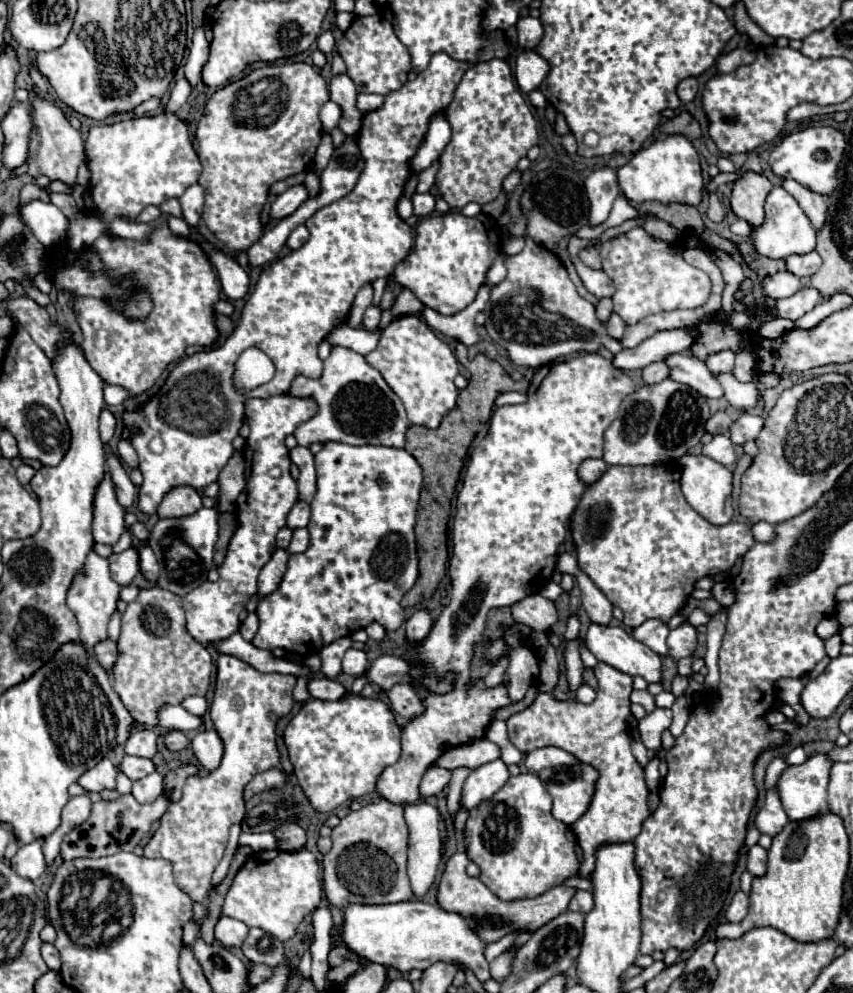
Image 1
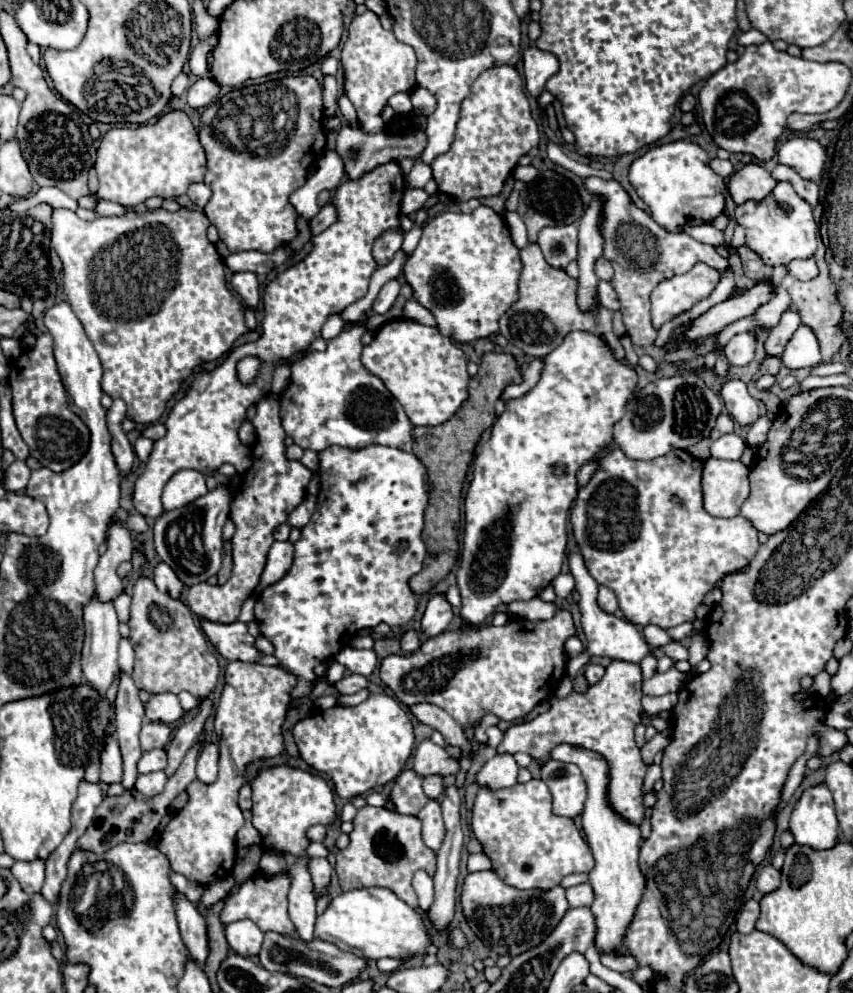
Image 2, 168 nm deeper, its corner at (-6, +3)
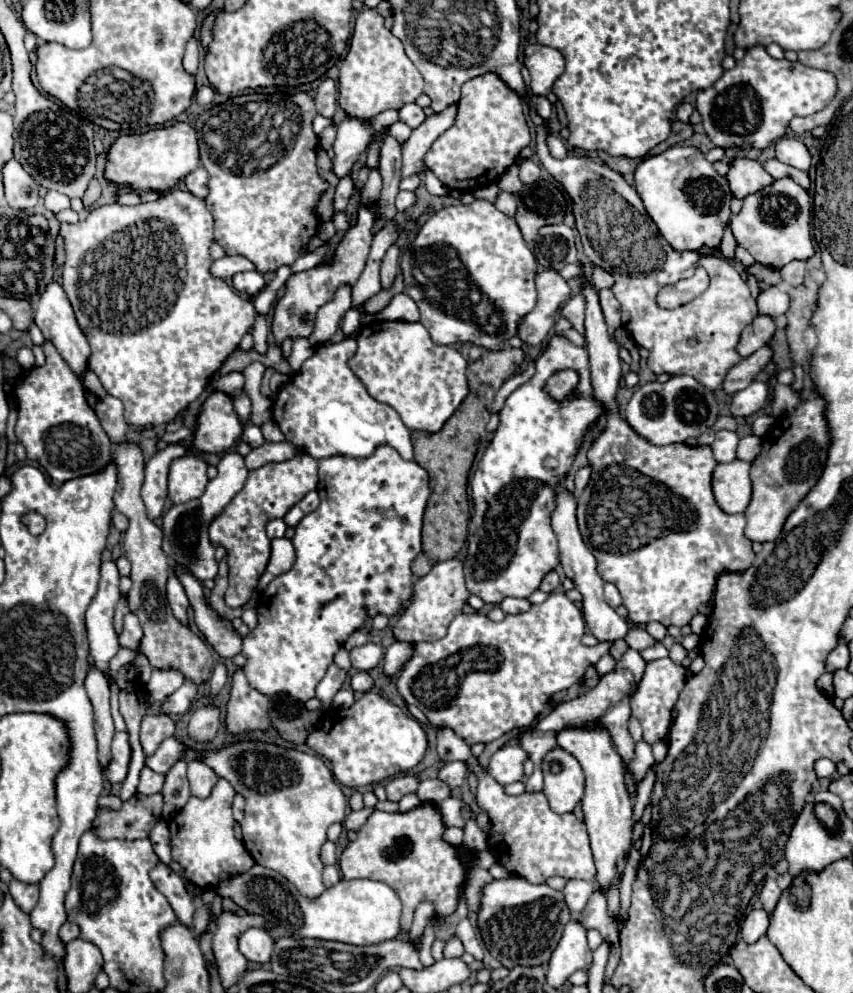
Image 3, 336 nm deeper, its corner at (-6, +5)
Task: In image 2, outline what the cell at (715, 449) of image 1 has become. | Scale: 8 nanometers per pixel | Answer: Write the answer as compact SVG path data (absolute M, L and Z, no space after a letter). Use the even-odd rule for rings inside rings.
M725 434L719 440L711 444L711 458L721 460L739 460L743 456L743 450L747 448L745 440L737 434Z

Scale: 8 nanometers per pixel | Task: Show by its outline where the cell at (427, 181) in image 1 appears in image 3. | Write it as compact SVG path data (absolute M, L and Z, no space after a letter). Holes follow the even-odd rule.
M433 172L425 174L425 186L427 186L429 194L433 194L433 196L445 196L447 194L447 188L439 182L439 178Z

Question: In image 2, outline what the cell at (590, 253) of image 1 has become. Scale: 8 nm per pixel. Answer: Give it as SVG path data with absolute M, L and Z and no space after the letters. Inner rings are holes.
M599 258L599 262L595 264L595 274L599 280L611 280L613 278L613 268L611 268L611 262L607 262L605 258Z

